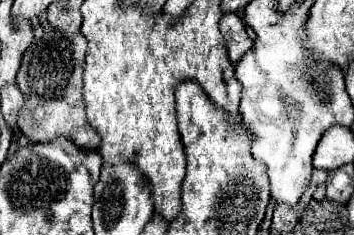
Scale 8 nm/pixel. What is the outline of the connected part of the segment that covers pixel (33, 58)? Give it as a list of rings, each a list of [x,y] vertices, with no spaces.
[[[51,29],[51,31],[45,31],[41,39],[35,39],[29,45],[29,51],[23,53],[21,69],[17,73],[17,85],[25,95],[25,105],[19,111],[17,125],[31,139],[31,143],[47,143],[47,141],[53,141],[55,137],[67,137],[83,149],[97,149],[99,147],[101,135],[85,119],[85,103],[83,103],[85,49],[87,49],[87,41],[81,33],[69,35],[69,33]]]

